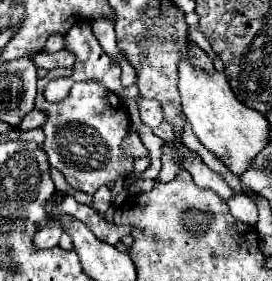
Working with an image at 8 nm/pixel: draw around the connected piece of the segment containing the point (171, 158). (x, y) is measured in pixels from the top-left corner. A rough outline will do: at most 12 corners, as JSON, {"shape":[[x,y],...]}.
{"shape":[[166,140],[158,182],[172,182],[184,170],[186,148],[178,140]]}

